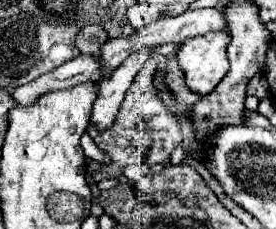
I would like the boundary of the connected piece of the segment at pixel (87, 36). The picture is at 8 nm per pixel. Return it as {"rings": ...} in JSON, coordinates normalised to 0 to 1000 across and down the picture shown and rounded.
{"rings":[[[308,109],[286,153],[272,162],[272,205],[293,231],[337,231],[351,240],[351,223],[366,214],[366,197],[388,179],[388,135],[366,135],[359,109]]]}

